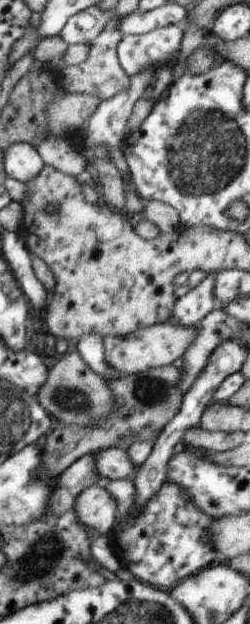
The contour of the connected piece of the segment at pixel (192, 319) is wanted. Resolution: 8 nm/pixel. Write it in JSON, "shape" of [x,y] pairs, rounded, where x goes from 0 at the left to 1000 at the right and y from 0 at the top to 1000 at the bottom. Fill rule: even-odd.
{"shape":[[[872,434],[832,438],[792,457],[760,462],[752,470],[724,474],[688,489],[688,502],[664,516],[720,521],[720,524],[760,524],[760,521],[784,521],[816,505],[872,490],[856,470],[848,470],[864,441],[872,441]]]}

